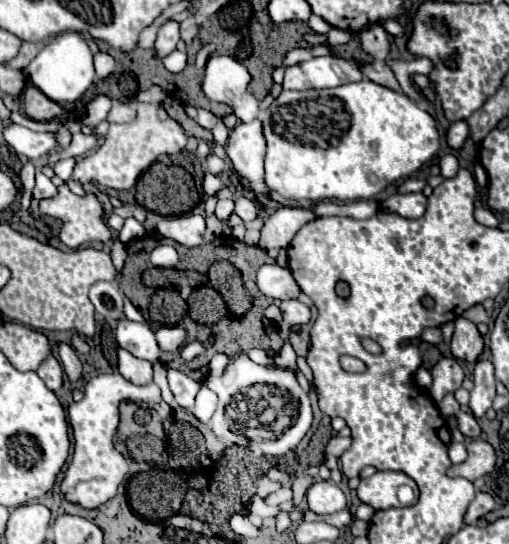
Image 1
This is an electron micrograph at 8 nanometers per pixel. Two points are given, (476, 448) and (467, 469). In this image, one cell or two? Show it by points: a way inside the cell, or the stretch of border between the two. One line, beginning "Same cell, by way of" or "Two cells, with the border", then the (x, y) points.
Same cell, by way of (478, 461)

